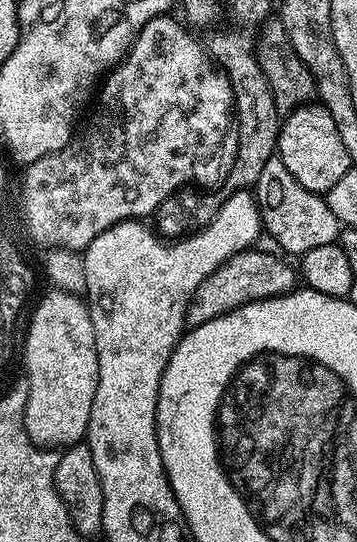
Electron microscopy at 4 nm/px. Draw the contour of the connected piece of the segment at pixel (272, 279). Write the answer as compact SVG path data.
M257 249L238 251L236 255L226 259L216 271L206 275L191 294L187 303L186 326L193 328L205 325L205 321L213 321L237 309L242 303L269 299L272 295L286 295L296 286L297 271L281 260L279 255L261 253Z

